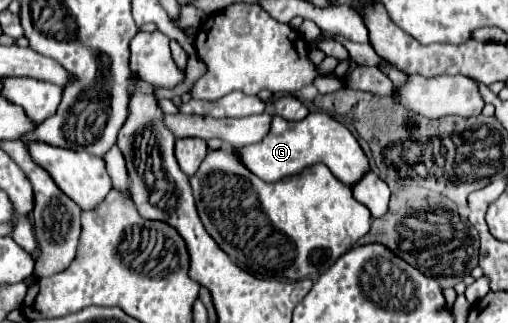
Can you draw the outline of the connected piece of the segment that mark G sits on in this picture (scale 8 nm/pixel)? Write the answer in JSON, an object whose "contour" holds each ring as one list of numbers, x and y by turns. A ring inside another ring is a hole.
{"contour":[[309,113,301,121,285,121,281,117,273,117,267,137,263,137,259,143,237,149,237,157,247,169,251,169,251,173,267,183,297,175,309,165,323,163,339,181,351,187,355,181,359,181,359,175,369,169,367,157,353,133,343,123,331,119,327,113]]}

